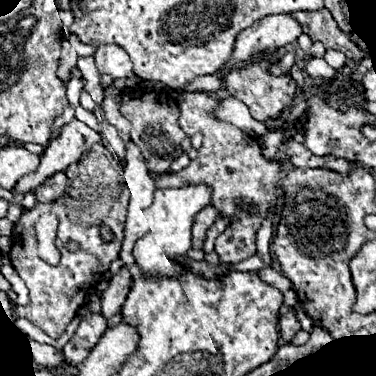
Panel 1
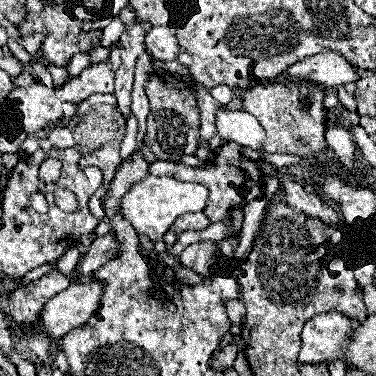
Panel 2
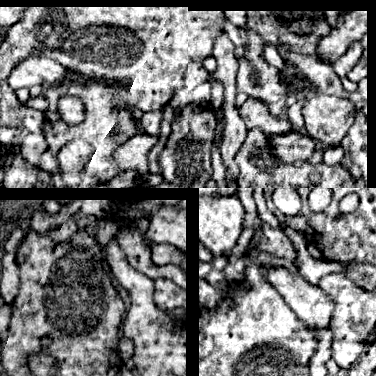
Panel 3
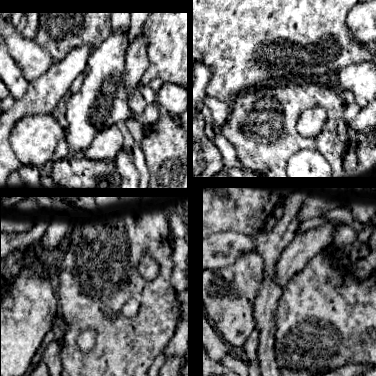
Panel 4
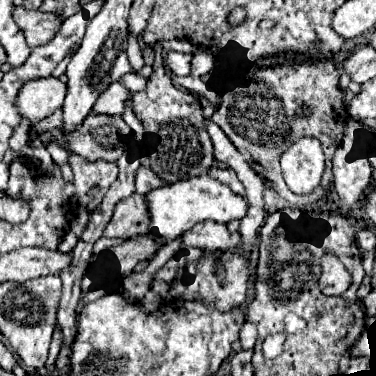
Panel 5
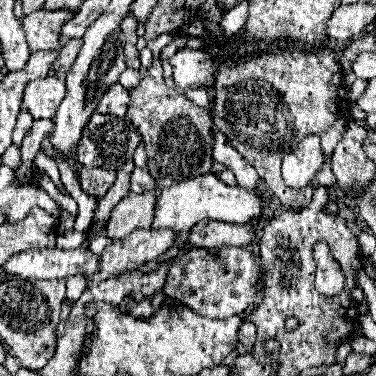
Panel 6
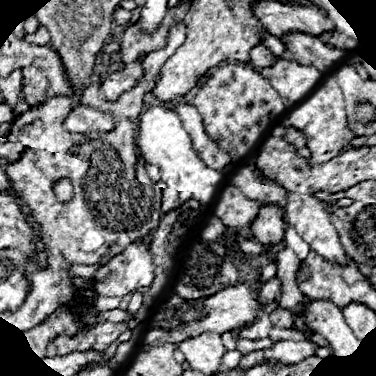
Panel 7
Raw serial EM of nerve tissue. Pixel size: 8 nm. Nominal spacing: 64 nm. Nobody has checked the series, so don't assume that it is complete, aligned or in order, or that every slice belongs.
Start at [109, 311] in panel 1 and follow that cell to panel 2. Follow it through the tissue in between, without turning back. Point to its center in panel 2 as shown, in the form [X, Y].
[104, 249]

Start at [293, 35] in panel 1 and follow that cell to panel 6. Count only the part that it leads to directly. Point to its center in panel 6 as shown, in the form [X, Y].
[367, 66]

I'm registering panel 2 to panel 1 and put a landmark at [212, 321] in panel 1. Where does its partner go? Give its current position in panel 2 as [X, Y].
[166, 343]

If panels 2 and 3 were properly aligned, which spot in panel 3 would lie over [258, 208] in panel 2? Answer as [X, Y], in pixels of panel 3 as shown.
[103, 241]

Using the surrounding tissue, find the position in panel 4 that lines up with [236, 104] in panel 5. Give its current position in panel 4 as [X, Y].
[241, 113]

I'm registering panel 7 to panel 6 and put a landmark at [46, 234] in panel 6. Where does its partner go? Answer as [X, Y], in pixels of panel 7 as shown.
[307, 263]

